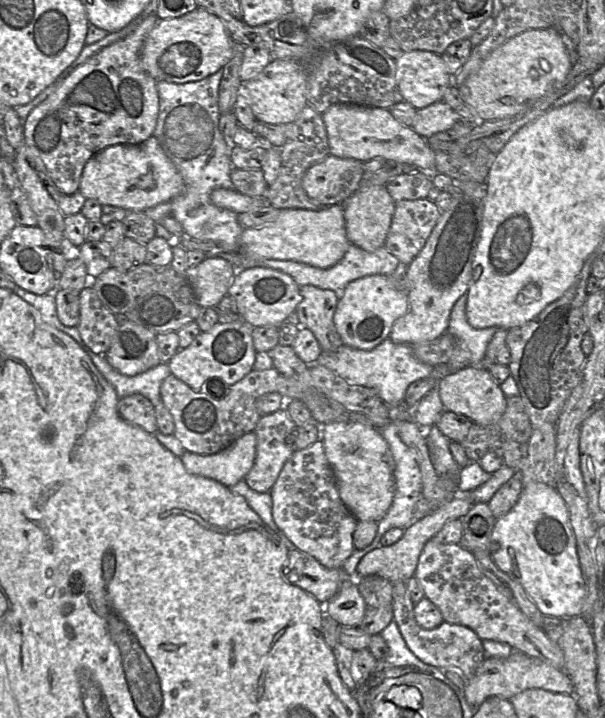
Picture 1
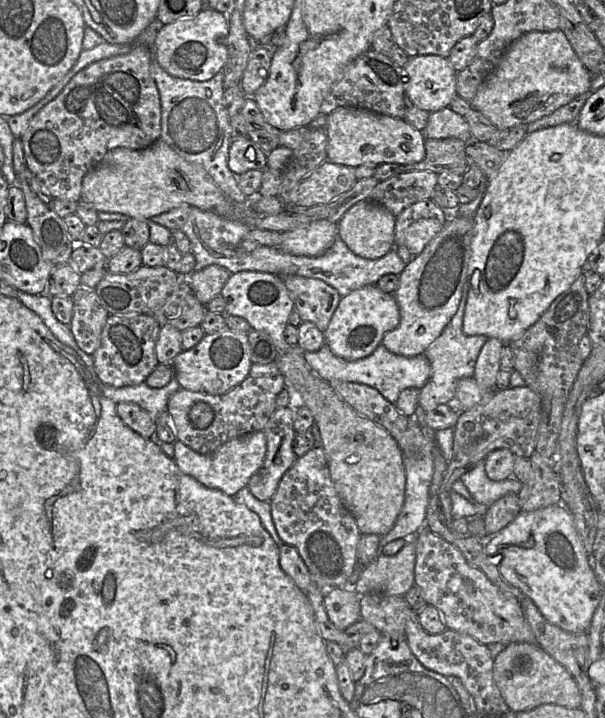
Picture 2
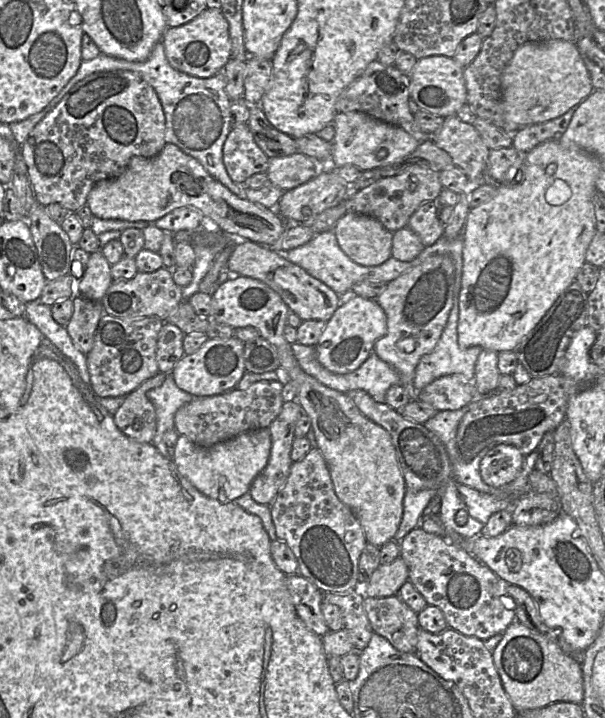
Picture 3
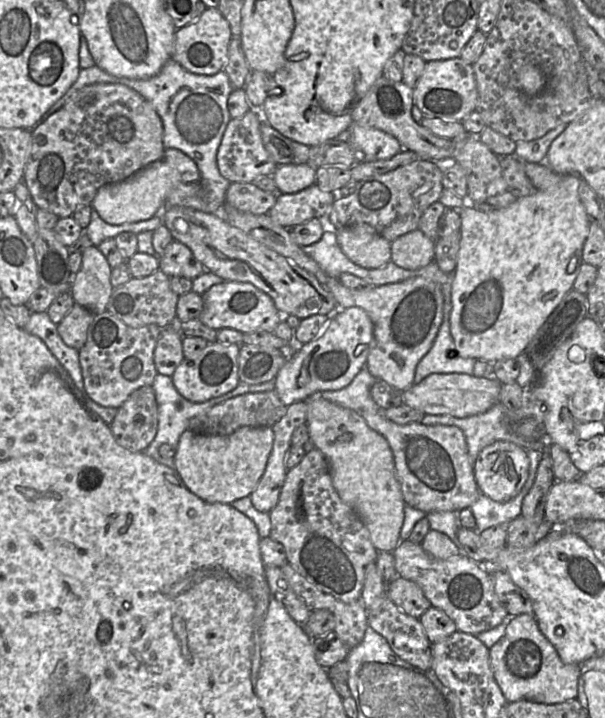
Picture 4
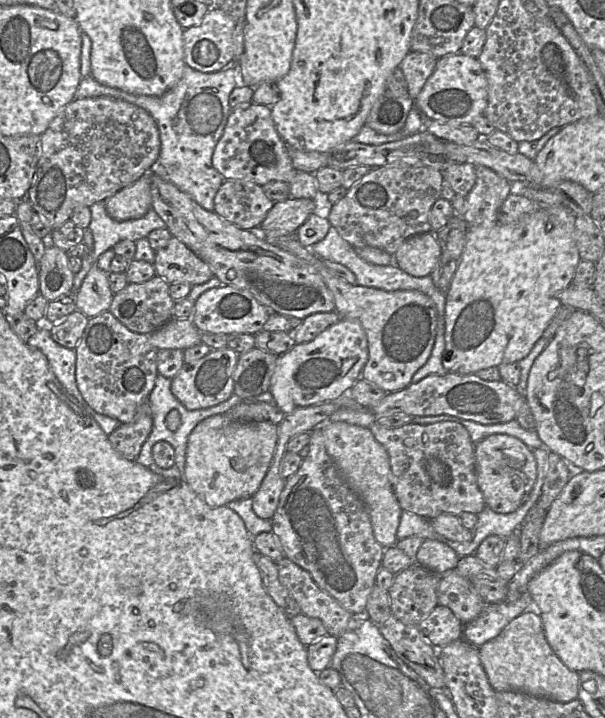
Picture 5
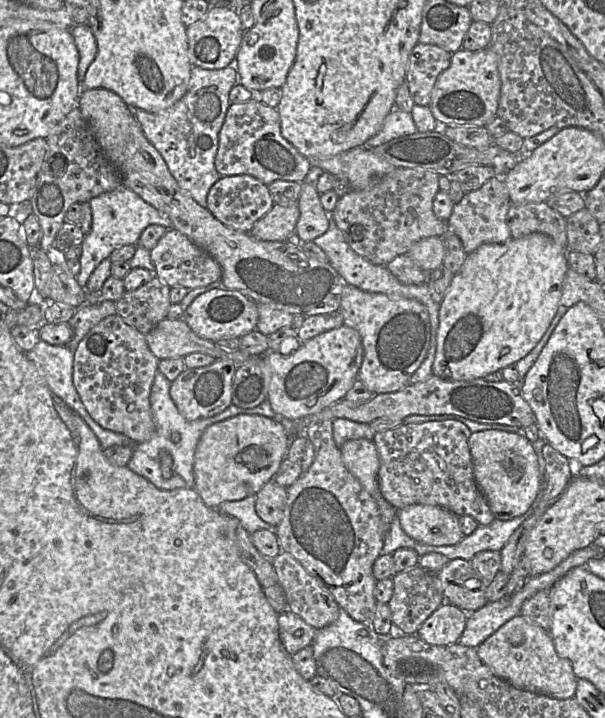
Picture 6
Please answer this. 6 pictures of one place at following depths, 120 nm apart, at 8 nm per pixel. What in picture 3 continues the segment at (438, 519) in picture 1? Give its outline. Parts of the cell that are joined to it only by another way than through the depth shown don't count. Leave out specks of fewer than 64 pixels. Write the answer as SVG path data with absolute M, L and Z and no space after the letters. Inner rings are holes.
M398 556L390 564L380 564L369 581L358 583L354 590L364 598L395 596L408 579L408 567L404 560Z

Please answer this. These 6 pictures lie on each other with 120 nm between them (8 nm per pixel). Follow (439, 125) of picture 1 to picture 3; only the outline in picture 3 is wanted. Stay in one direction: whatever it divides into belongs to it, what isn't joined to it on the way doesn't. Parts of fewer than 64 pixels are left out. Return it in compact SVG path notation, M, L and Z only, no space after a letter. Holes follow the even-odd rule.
M457 115L444 118L443 125L429 135L439 148L445 150L470 180L470 192L484 184L483 172L488 163L490 149L477 129L463 122Z

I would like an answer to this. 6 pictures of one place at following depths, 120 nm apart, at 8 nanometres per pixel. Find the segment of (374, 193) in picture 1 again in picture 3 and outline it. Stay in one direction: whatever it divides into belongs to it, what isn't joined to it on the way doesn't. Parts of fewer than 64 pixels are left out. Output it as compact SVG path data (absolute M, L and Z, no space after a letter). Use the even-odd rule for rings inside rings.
M347 211L333 232L341 250L357 264L378 266L392 256L393 232L374 217Z

